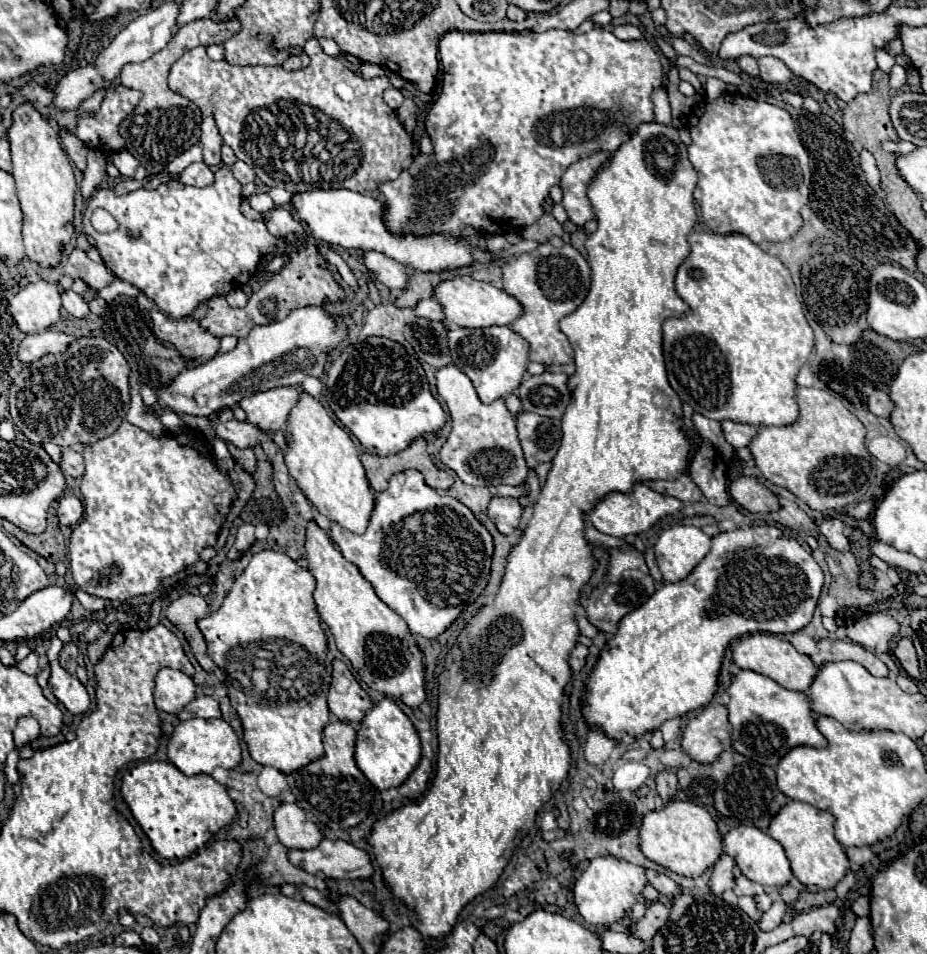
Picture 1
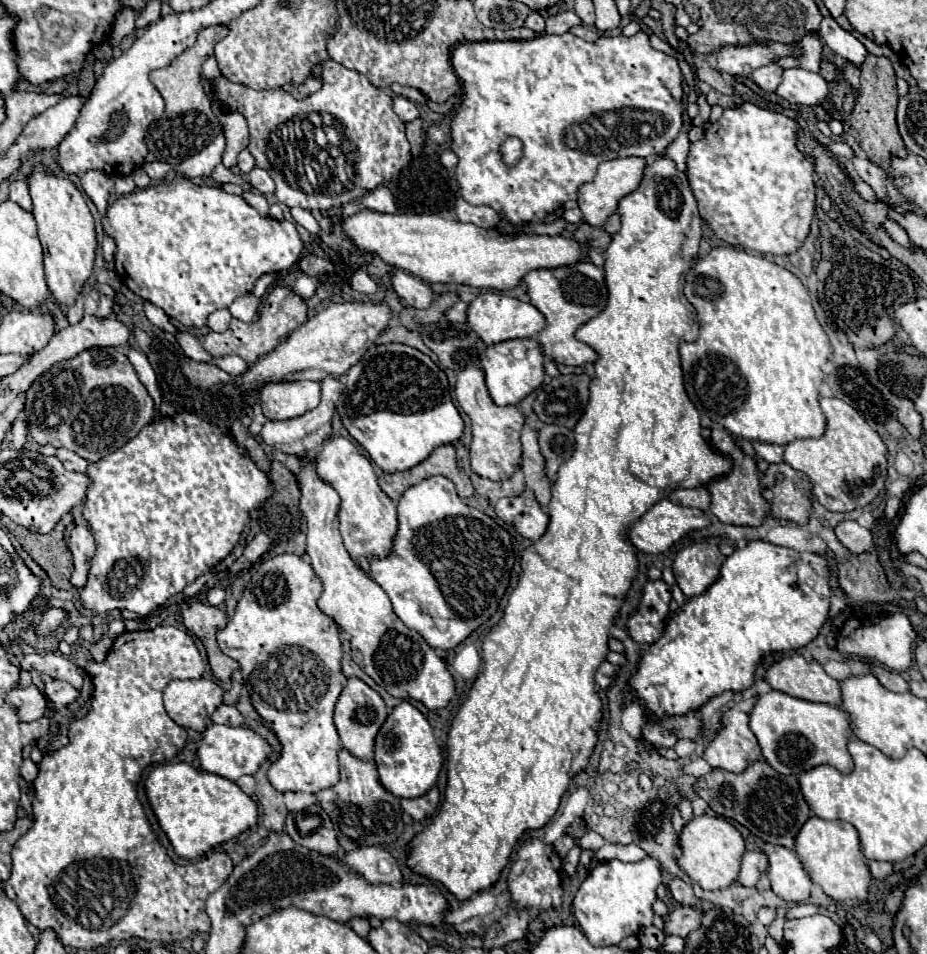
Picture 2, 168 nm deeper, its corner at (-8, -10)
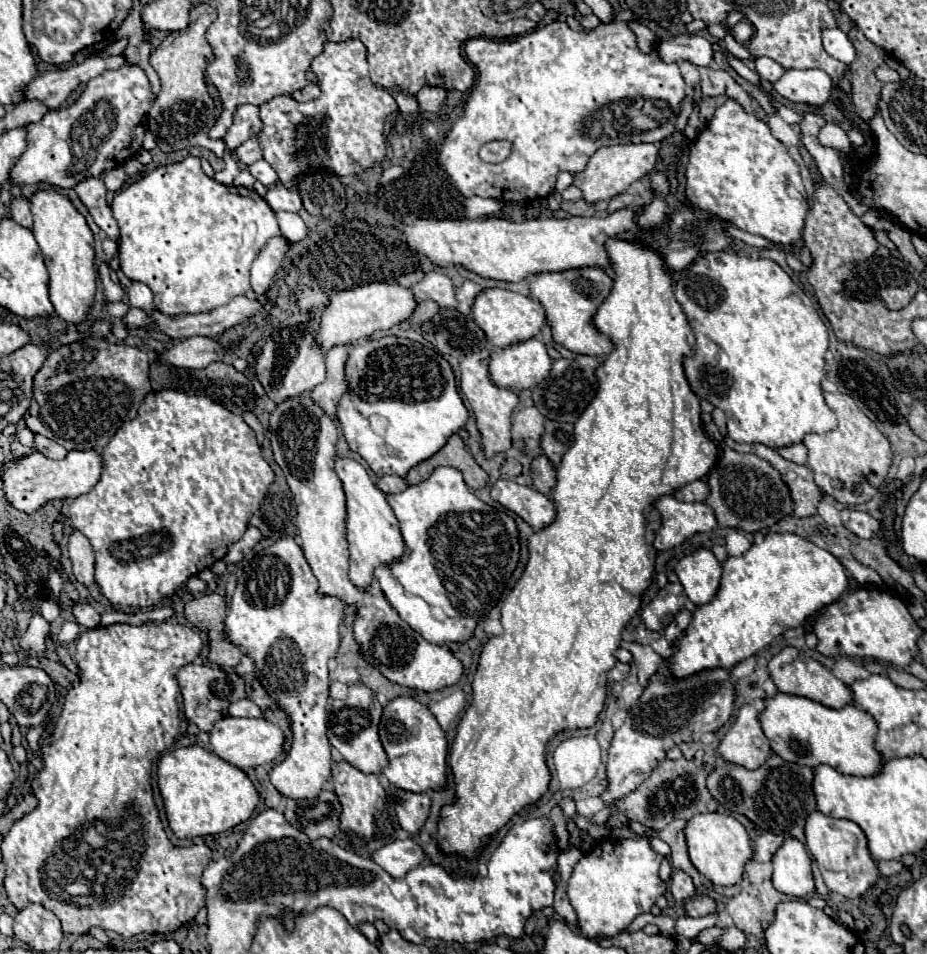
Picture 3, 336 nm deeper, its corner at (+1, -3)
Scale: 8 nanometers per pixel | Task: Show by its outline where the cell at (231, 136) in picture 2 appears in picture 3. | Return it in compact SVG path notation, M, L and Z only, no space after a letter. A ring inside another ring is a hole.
M242 105L238 107L238 113L234 115L234 123L224 137L224 143L228 151L234 151L238 145L256 137L260 131L262 131L260 109L256 105Z

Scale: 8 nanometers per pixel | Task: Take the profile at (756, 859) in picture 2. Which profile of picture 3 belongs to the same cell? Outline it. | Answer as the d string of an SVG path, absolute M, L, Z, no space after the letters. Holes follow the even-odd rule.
M764 833L756 839L754 843L754 861L770 861L776 853L776 849L784 843L784 835L774 835L774 833Z

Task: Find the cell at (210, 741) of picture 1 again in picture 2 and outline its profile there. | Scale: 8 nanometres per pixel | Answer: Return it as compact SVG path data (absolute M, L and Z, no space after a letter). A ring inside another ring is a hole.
M211 724L199 740L197 746L197 768L209 774L217 774L229 780L237 780L245 774L255 774L257 768L261 766L261 762L269 756L271 746L255 732L251 732L249 728L233 728L233 726L219 726L219 724Z

